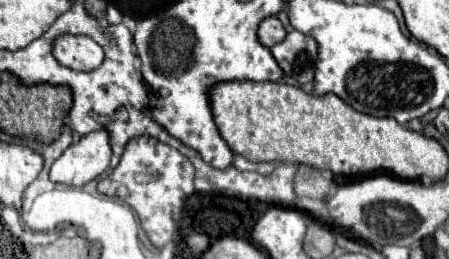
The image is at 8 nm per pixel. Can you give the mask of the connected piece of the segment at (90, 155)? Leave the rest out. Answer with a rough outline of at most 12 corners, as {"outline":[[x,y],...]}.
{"outline":[[89,133],[49,171],[81,187],[109,169],[109,133]]}

